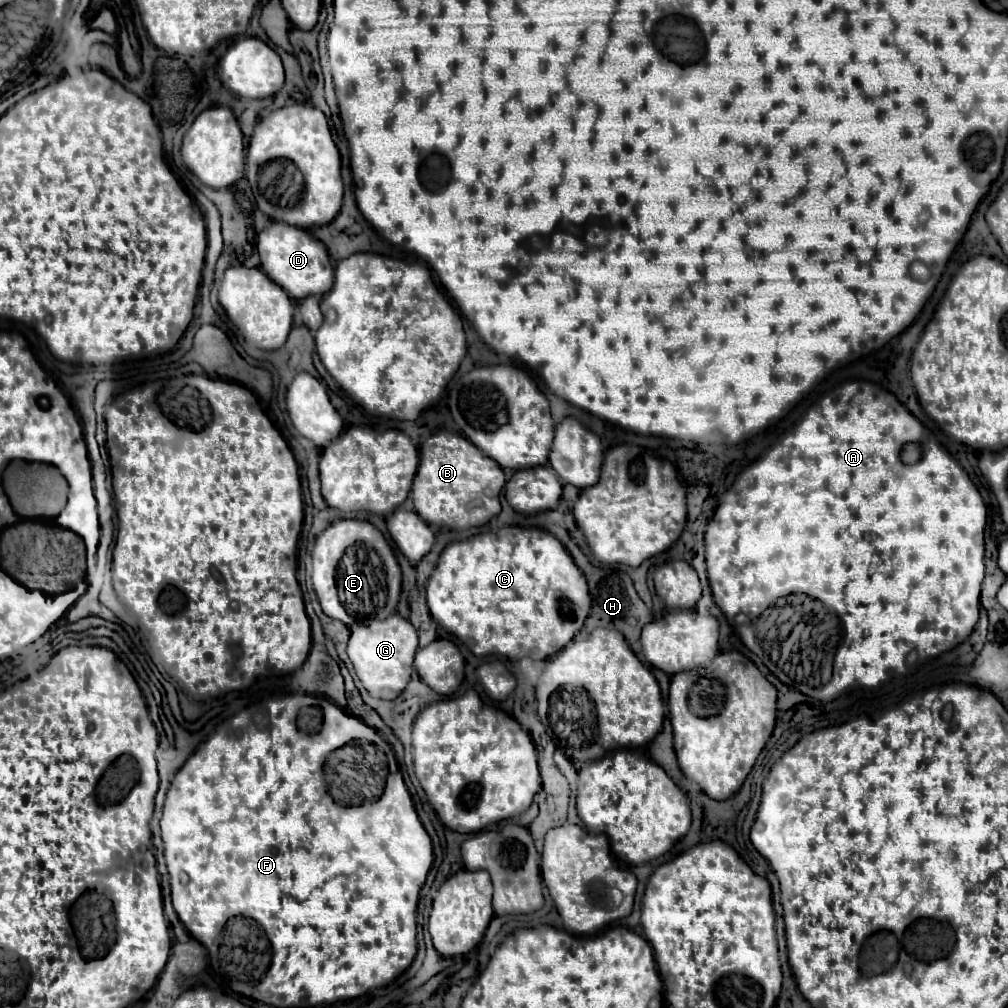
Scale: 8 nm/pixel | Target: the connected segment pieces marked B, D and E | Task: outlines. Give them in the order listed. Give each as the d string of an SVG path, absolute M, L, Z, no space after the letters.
M439 430L422 443L419 454L412 501L424 521L430 525L446 525L450 529L470 529L486 525L490 517L500 513L500 491L506 483L504 471L464 435Z
M274 221L268 229L264 229L258 235L258 253L262 271L276 285L280 285L292 299L304 299L310 295L322 297L332 289L334 269L330 263L330 255L324 243L304 229Z
M342 519L324 529L312 551L312 583L322 605L322 611L342 621L344 625L352 625L356 621L370 619L386 619L396 613L402 573L396 563L394 551L384 539L384 535L372 527L368 521L358 519Z

